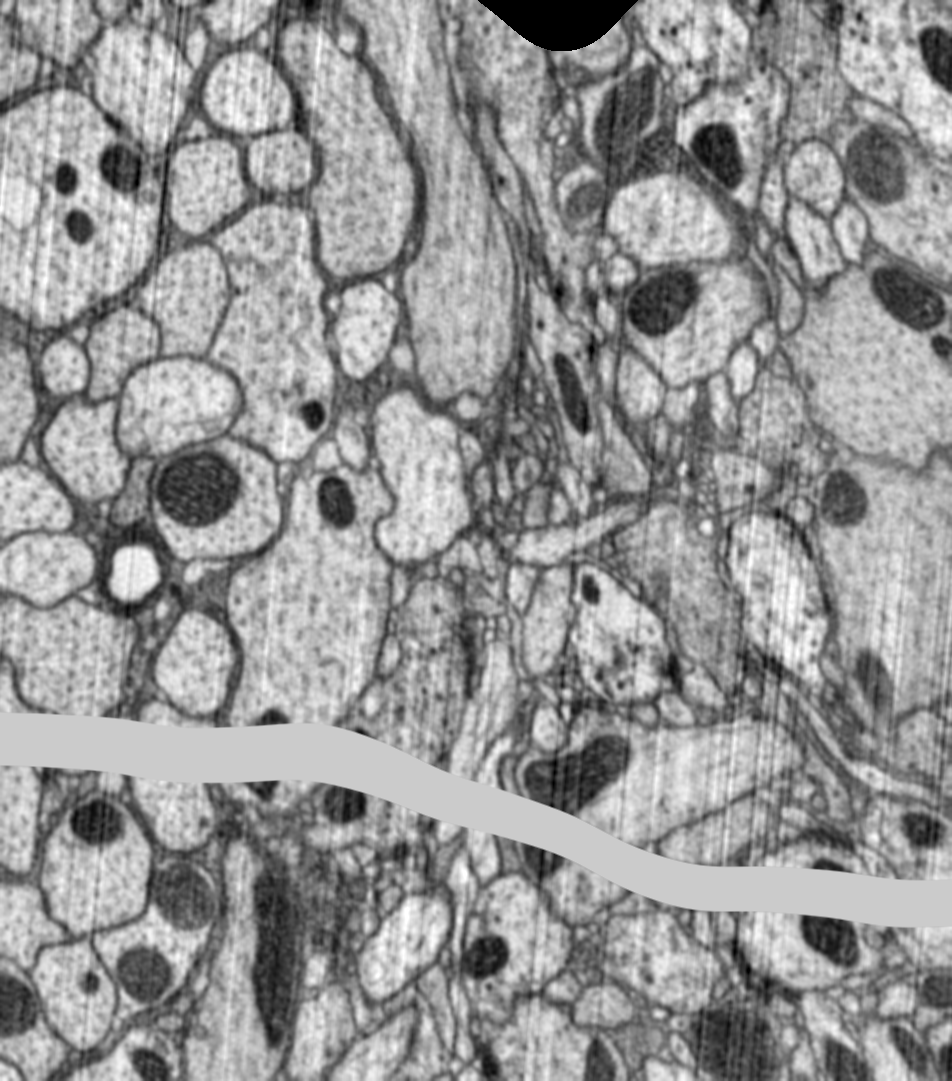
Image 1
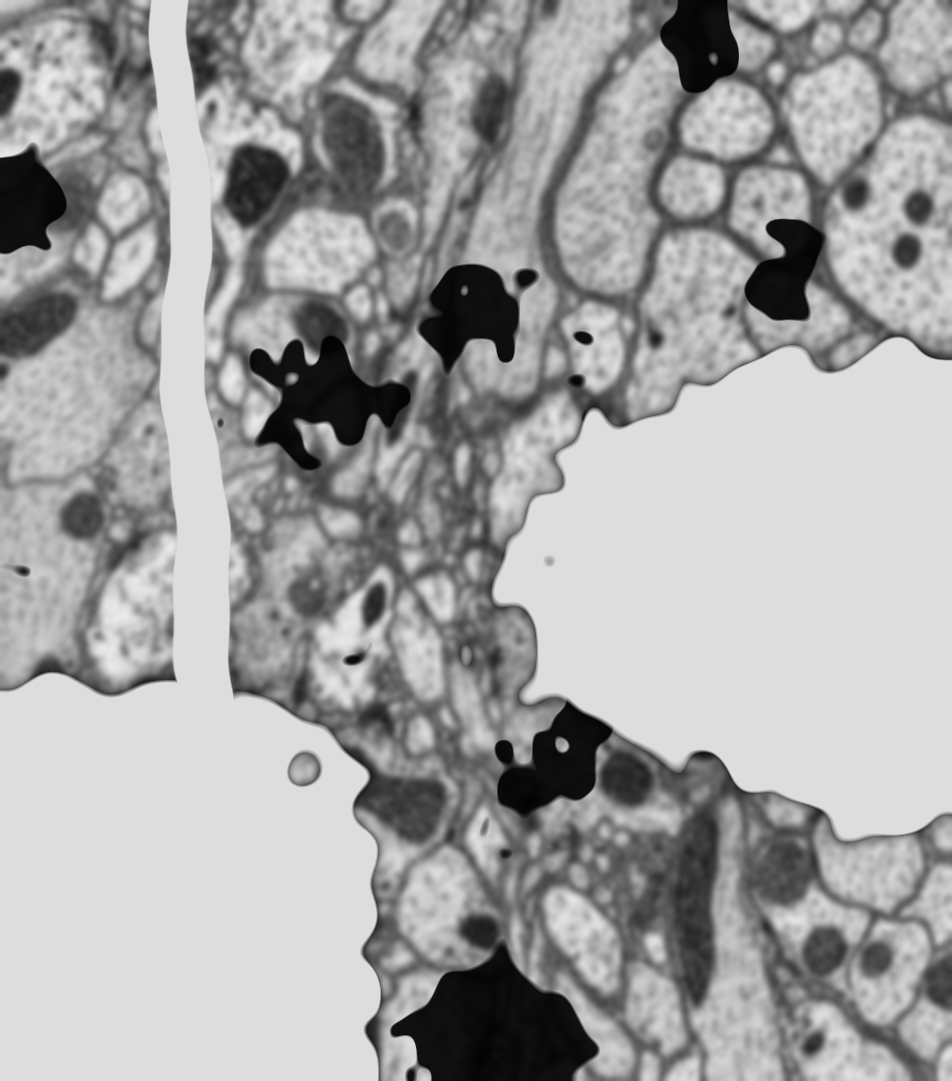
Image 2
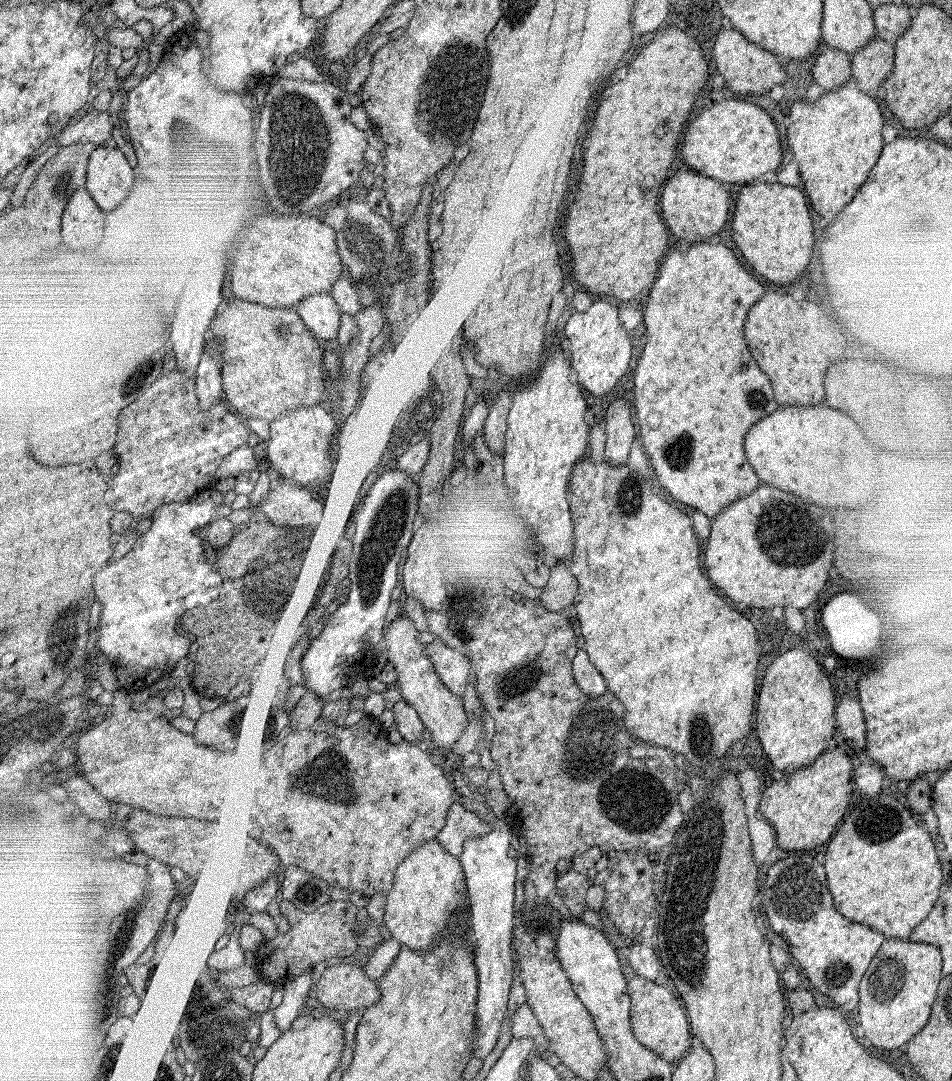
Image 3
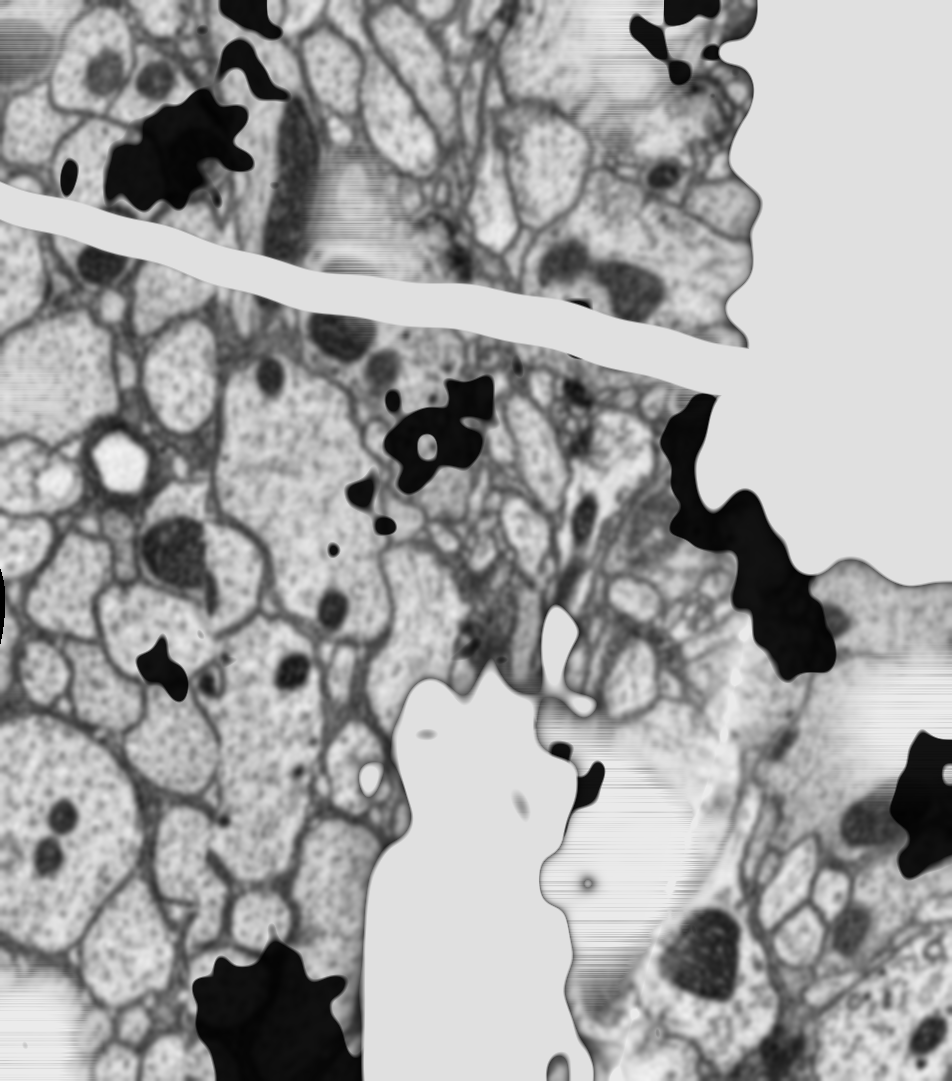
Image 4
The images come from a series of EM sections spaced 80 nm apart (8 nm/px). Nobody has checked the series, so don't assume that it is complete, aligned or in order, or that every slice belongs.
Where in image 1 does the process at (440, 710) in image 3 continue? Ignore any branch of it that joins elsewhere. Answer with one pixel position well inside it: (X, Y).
(546, 626)

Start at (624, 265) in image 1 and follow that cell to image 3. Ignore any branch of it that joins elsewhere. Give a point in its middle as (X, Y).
(319, 312)

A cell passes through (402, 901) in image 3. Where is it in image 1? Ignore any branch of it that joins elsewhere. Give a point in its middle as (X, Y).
(514, 945)

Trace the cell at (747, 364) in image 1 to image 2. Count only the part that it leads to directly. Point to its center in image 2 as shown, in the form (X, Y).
(232, 380)

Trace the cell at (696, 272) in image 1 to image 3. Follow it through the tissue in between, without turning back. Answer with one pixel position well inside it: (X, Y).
(270, 361)

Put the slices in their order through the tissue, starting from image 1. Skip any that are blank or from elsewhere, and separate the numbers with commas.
1, 2, 4, 3

